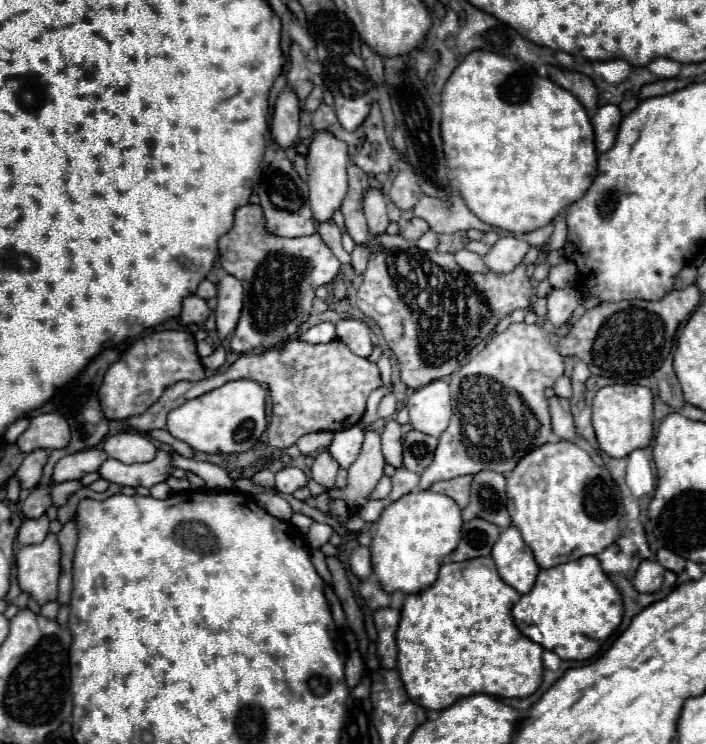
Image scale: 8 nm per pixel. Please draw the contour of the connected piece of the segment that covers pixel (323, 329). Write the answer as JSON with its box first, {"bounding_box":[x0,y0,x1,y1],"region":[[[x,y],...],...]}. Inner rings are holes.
{"bounding_box":[298,323,336,343],"region":[[[332,323],[314,325],[314,327],[310,327],[306,333],[300,333],[298,339],[308,343],[328,343],[328,341],[336,339],[336,335],[334,335],[334,325],[332,325]]]}

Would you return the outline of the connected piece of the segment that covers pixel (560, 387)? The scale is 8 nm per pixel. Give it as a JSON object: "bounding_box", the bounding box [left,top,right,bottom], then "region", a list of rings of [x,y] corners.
{"bounding_box":[554,375,572,399],"region":[[[562,375],[556,385],[554,385],[554,391],[558,397],[564,397],[564,399],[570,399],[572,397],[572,385],[570,385],[570,377]]]}

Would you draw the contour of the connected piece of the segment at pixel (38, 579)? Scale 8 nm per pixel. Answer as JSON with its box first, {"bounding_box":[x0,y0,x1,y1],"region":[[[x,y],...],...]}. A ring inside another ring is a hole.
{"bounding_box":[16,533,60,605],"region":[[[54,533],[40,545],[26,545],[16,553],[20,589],[36,597],[40,605],[56,599],[60,577],[60,545]]]}

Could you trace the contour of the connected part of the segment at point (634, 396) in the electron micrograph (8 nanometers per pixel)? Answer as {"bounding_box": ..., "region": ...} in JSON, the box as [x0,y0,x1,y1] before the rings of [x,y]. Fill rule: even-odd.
{"bounding_box":[592,383,652,457],"region":[[[614,383],[608,387],[602,387],[592,403],[592,423],[596,429],[596,437],[600,443],[600,449],[608,453],[610,457],[626,457],[634,449],[644,449],[652,441],[652,391],[642,385],[634,383]]]}

